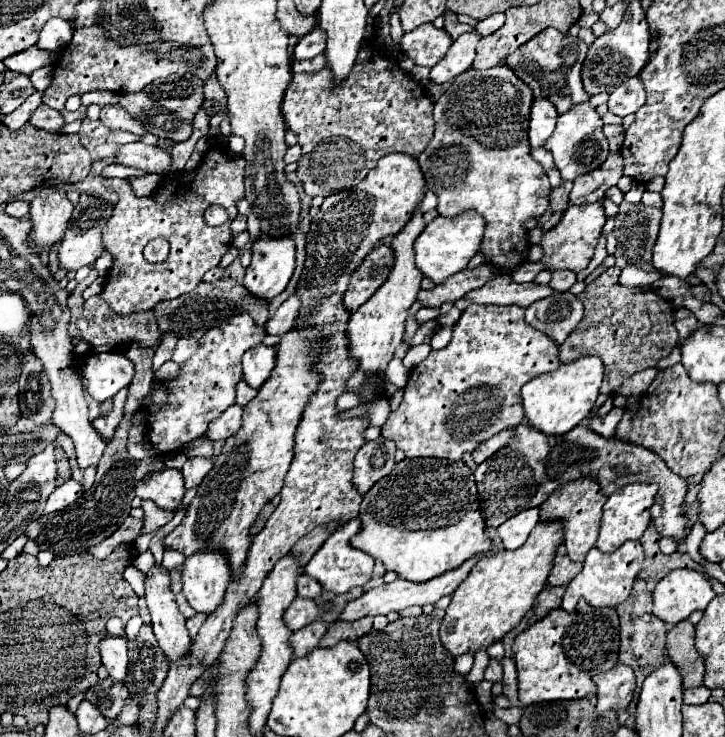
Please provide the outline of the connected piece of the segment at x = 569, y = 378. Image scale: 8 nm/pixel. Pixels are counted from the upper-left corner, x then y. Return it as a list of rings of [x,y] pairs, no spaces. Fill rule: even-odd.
[[[584,356],[570,364],[560,364],[558,370],[532,378],[522,388],[524,412],[528,422],[544,434],[566,434],[590,416],[590,410],[598,398],[598,390],[604,376],[604,364],[598,356]]]

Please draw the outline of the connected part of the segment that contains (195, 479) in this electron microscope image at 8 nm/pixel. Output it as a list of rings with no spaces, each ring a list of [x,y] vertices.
[[[190,458],[182,468],[186,490],[196,488],[210,470],[212,470],[212,460],[210,458]]]

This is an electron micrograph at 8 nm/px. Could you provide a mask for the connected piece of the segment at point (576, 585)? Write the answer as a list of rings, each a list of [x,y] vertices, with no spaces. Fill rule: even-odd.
[[[638,540],[626,542],[624,546],[618,548],[618,552],[612,552],[612,554],[604,554],[598,548],[592,548],[584,560],[582,572],[568,584],[566,594],[562,598],[562,608],[566,612],[574,612],[580,596],[594,608],[614,608],[622,604],[630,596],[632,582],[638,576],[642,562],[644,562],[644,550]]]

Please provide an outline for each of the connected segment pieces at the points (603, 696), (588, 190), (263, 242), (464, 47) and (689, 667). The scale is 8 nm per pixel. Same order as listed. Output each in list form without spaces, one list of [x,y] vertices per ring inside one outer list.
[[[618,662],[612,670],[604,674],[596,674],[594,684],[598,686],[598,712],[604,710],[626,710],[632,702],[636,676],[628,664]]]
[[[610,152],[606,162],[574,180],[574,188],[570,192],[572,204],[586,204],[586,202],[598,202],[604,198],[604,192],[610,186],[616,186],[622,176],[622,156],[618,152]]]
[[[262,234],[252,244],[252,262],[246,268],[244,286],[264,300],[278,296],[294,272],[294,240],[292,236],[272,238]]]
[[[474,30],[458,36],[450,50],[446,52],[446,56],[432,68],[430,72],[430,80],[436,82],[436,84],[442,84],[442,82],[448,82],[456,76],[460,76],[464,70],[468,70],[474,62],[474,54],[476,54],[476,44],[480,42],[480,34]]]
[[[684,620],[668,630],[666,654],[680,670],[684,688],[694,688],[704,682],[704,658],[694,646],[694,624]]]

